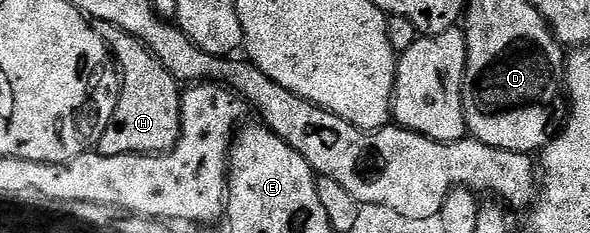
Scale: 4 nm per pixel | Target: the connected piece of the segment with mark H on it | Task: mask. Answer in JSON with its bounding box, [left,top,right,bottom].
[95,21,181,157]

